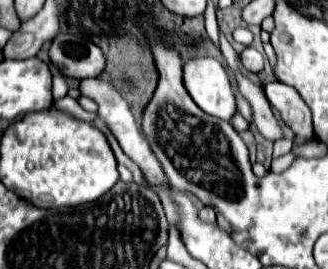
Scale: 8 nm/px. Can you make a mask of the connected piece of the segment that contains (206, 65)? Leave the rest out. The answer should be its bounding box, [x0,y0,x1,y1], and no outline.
[184,57,236,121]

